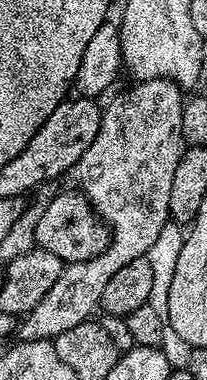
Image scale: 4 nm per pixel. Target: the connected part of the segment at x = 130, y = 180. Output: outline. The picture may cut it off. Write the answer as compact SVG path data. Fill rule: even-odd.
M141 80L132 85L128 92L113 97L111 105L103 108L97 136L93 138L89 150L81 154L78 164L73 169L74 175L79 175L78 187L95 209L96 217L109 229L109 243L93 258L64 267L62 276L53 284L53 288L41 298L39 304L22 317L17 328L20 341L54 341L55 337L65 334L65 330L73 330L73 326L88 323L94 317L91 315L99 308L101 293L105 291L109 278L113 278L113 274L117 274L121 266L129 266L129 262L146 256L149 246L157 242L161 230L169 223L173 172L177 169L179 157L185 151L182 135L185 96L179 85L171 80Z

